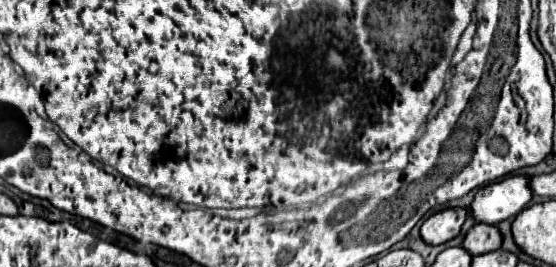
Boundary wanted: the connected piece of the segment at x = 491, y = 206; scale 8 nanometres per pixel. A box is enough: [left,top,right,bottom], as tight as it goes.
[472,176,532,226]

